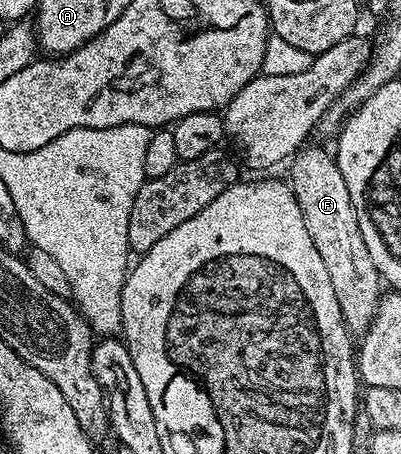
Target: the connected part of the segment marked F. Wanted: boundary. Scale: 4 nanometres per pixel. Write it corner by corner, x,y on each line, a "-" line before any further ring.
312,145
302,148
288,166
289,173
293,176
291,188
299,203
299,211
303,211
307,235
311,235
315,251
319,251
323,267
327,267
327,276
331,278
335,299
339,299
345,326
350,334
363,335
377,314
377,305
383,296
383,282
375,263
371,263
367,243
363,243
363,231
359,231
359,219
355,215
343,171
339,171
337,166
336,156
330,150
328,153
327,150

